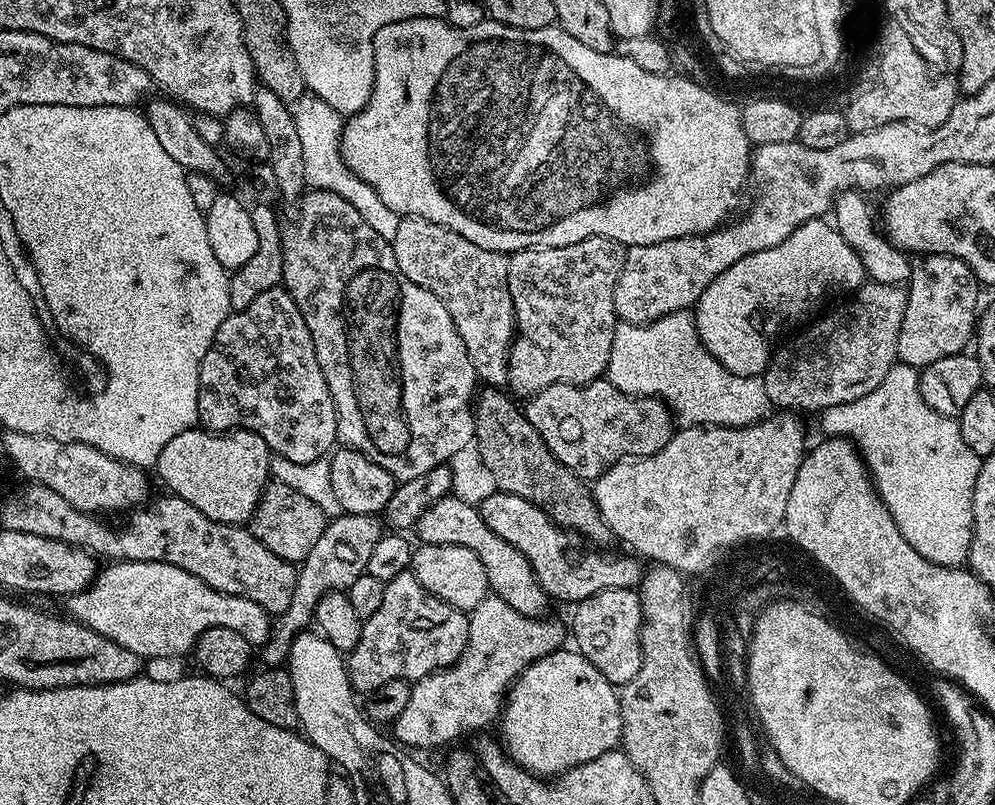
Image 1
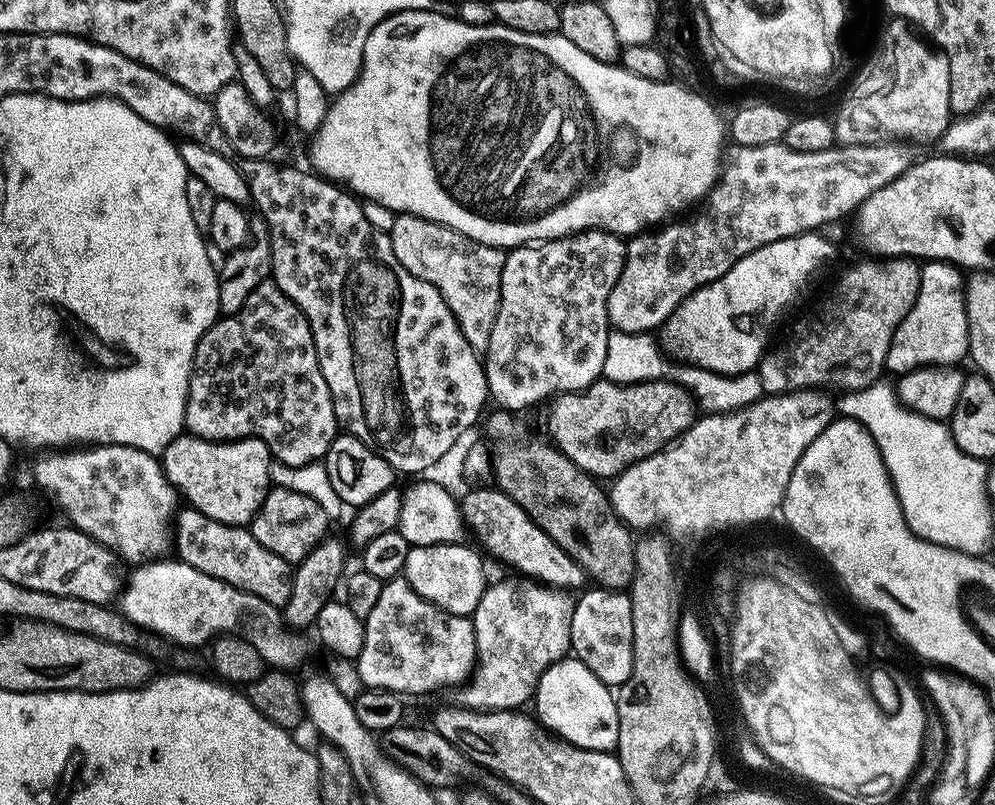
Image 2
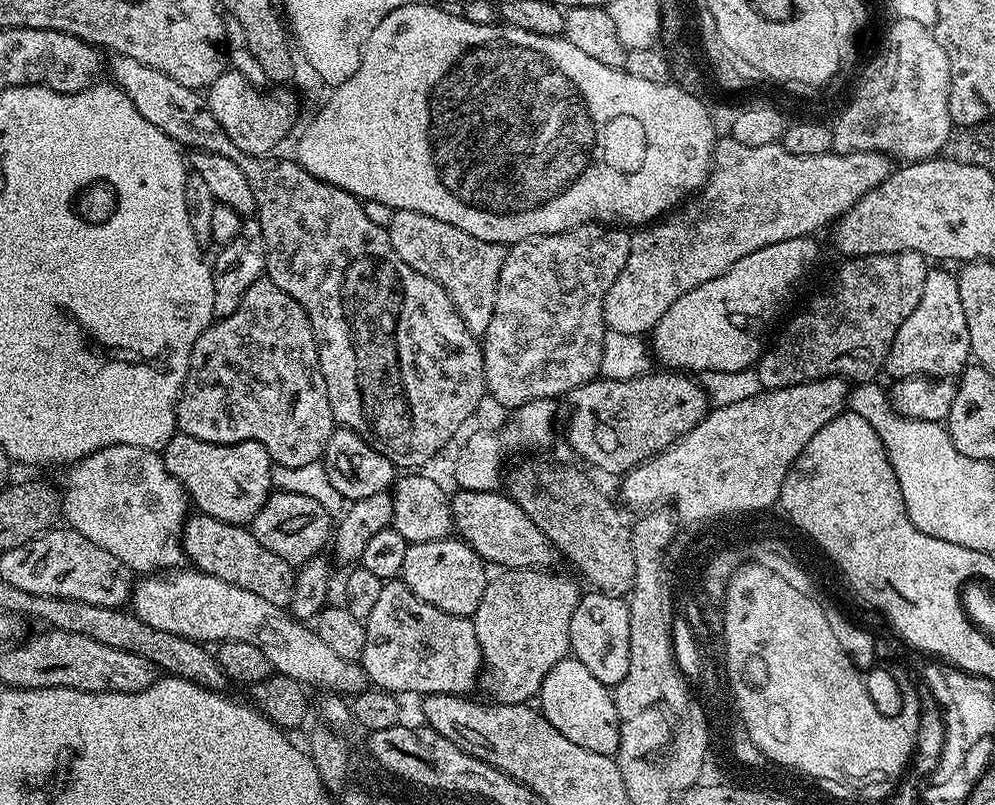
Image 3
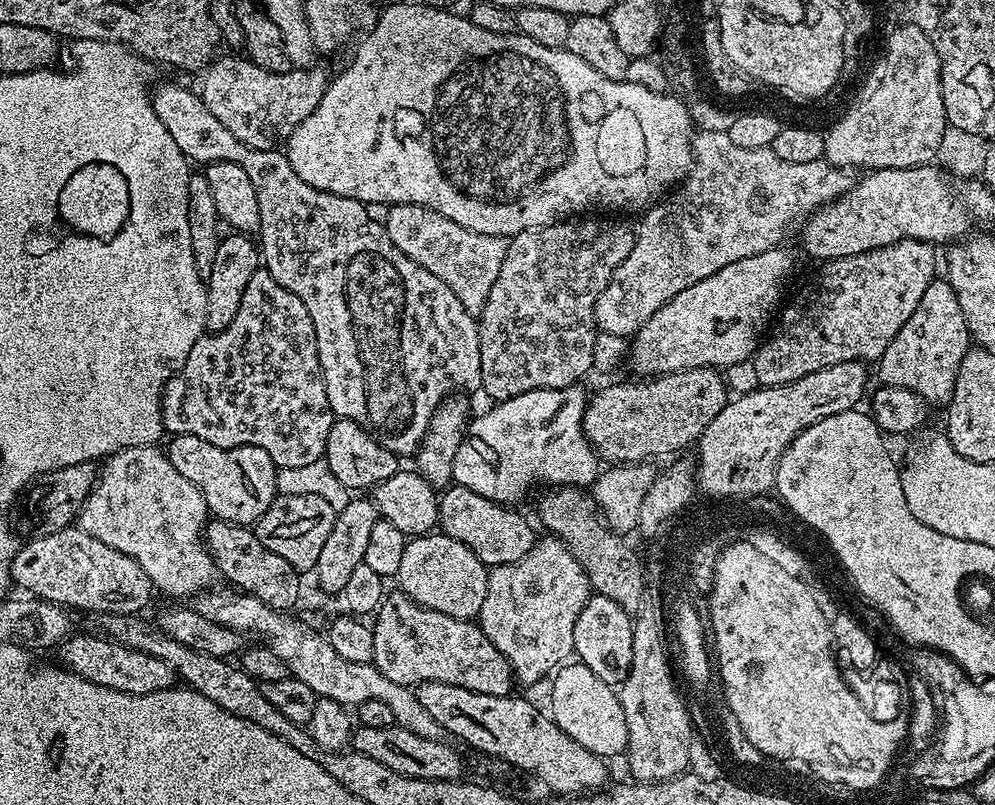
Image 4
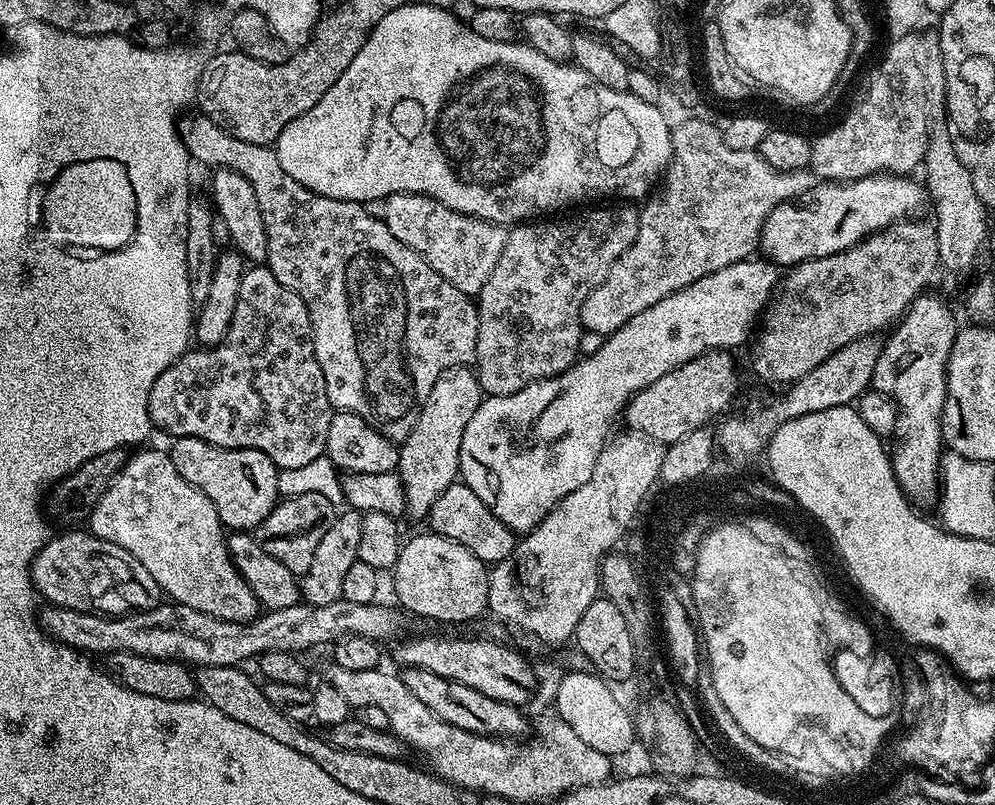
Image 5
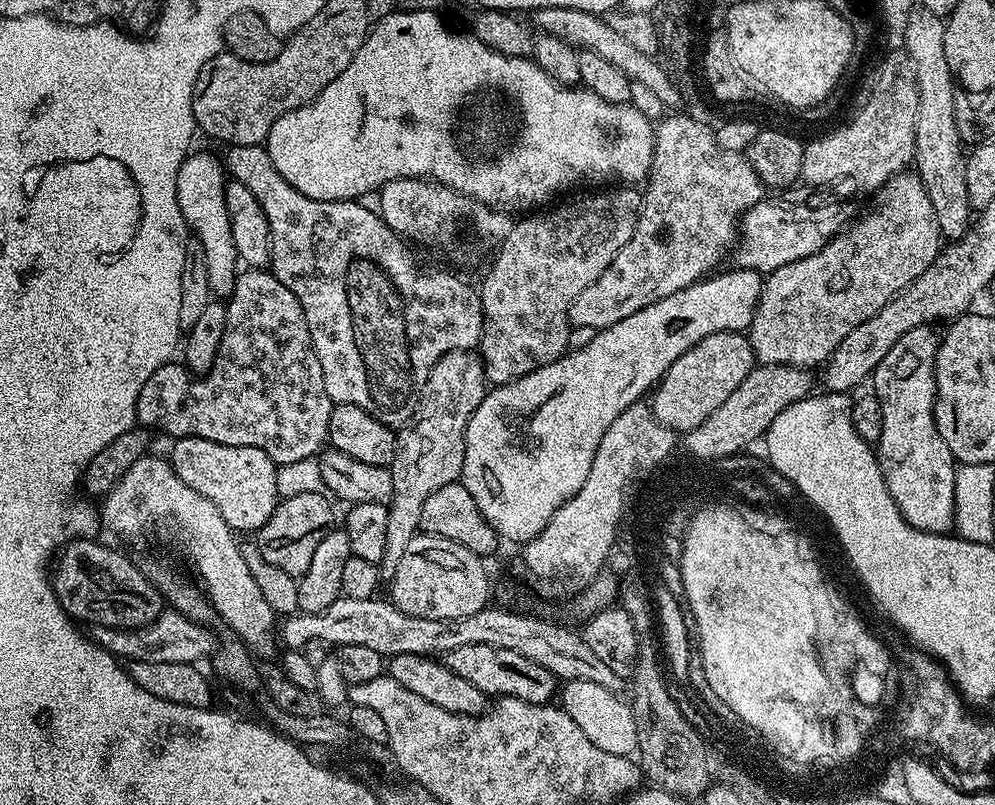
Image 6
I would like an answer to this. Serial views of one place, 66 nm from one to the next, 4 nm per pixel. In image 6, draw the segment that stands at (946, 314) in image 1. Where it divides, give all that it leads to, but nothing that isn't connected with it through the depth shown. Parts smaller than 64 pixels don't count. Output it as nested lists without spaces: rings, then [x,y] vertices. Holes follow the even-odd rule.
[[[930,324],[906,330],[872,371],[870,385],[882,410],[878,459],[890,498],[894,498],[904,521],[910,526],[923,532],[948,534],[956,522],[954,478],[958,461],[942,434],[938,434],[932,413],[936,405],[934,366],[941,338],[936,330]]]

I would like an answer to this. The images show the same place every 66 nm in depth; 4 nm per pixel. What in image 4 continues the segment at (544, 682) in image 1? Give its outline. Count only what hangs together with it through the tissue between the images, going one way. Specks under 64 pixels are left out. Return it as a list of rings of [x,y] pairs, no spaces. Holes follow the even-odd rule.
[[[579,662],[565,663],[551,680],[550,715],[571,740],[601,758],[616,756],[619,752],[621,755],[627,749],[626,714],[622,714],[620,697],[613,685],[602,682],[594,670]]]

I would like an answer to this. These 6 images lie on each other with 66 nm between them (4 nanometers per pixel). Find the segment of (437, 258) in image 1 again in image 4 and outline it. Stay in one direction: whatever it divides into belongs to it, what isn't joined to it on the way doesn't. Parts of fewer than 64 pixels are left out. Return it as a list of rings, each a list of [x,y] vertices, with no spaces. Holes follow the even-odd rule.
[[[393,204],[387,209],[386,227],[394,246],[406,254],[418,266],[430,270],[454,290],[458,302],[466,306],[471,316],[479,317],[486,306],[486,298],[490,298],[490,289],[498,282],[498,270],[502,270],[502,262],[506,258],[509,237],[485,236],[480,244],[456,244],[456,236],[465,235],[464,228],[441,212],[423,208],[417,204]]]

